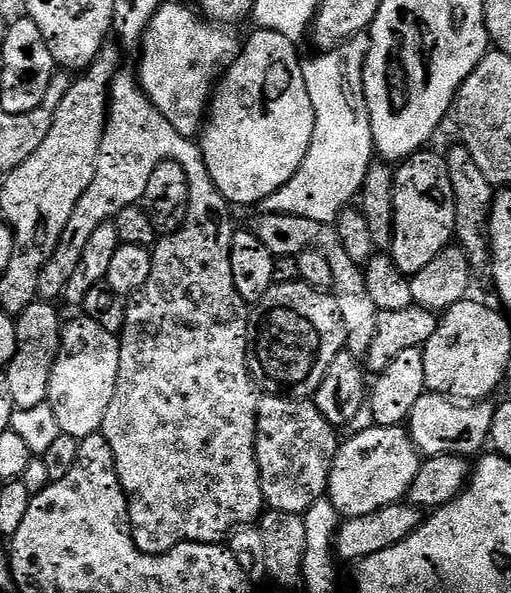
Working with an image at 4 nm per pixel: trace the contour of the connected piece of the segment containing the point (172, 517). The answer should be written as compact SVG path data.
M116 72L111 80L111 92L109 94L109 104L107 106L107 126L103 128L103 138L99 148L99 158L95 164L95 174L93 183L83 192L83 197L77 199L77 207L73 207L73 215L69 215L69 223L65 223L65 231L61 231L61 239L57 247L48 257L43 265L43 270L39 273L39 297L44 301L52 303L58 302L63 296L65 287L69 279L73 279L73 271L77 271L77 266L81 264L81 255L85 255L85 246L93 236L93 231L97 227L108 224L116 218L118 213L130 205L138 205L142 202L145 195L145 186L149 183L149 175L163 161L175 161L181 167L185 167L185 175L189 175L189 215L185 219L182 229L176 233L169 233L160 236L157 241L157 248L154 250L153 271L149 275L149 283L141 287L127 301L127 318L125 327L119 337L119 350L121 351L121 363L117 371L117 387L113 391L113 400L109 403L109 411L105 411L105 423L101 430L103 437L109 443L109 451L113 451L115 460L115 470L117 479L123 488L123 494L127 496L127 518L131 520L131 538L136 547L142 553L170 553L176 545L183 545L187 541L196 541L202 545L217 545L228 540L230 534L236 529L245 525L255 525L265 512L265 502L261 491L261 475L257 467L257 455L255 454L255 432L259 422L259 403L261 400L261 389L255 386L255 381L251 378L253 365L249 357L249 306L246 301L241 299L237 287L233 283L233 267L231 266L231 248L233 247L233 235L237 231L237 225L231 218L233 206L231 202L221 195L217 183L209 175L209 167L205 167L203 150L192 138L183 137L157 111L157 107L147 99L147 92L139 84L139 78L134 72Z

